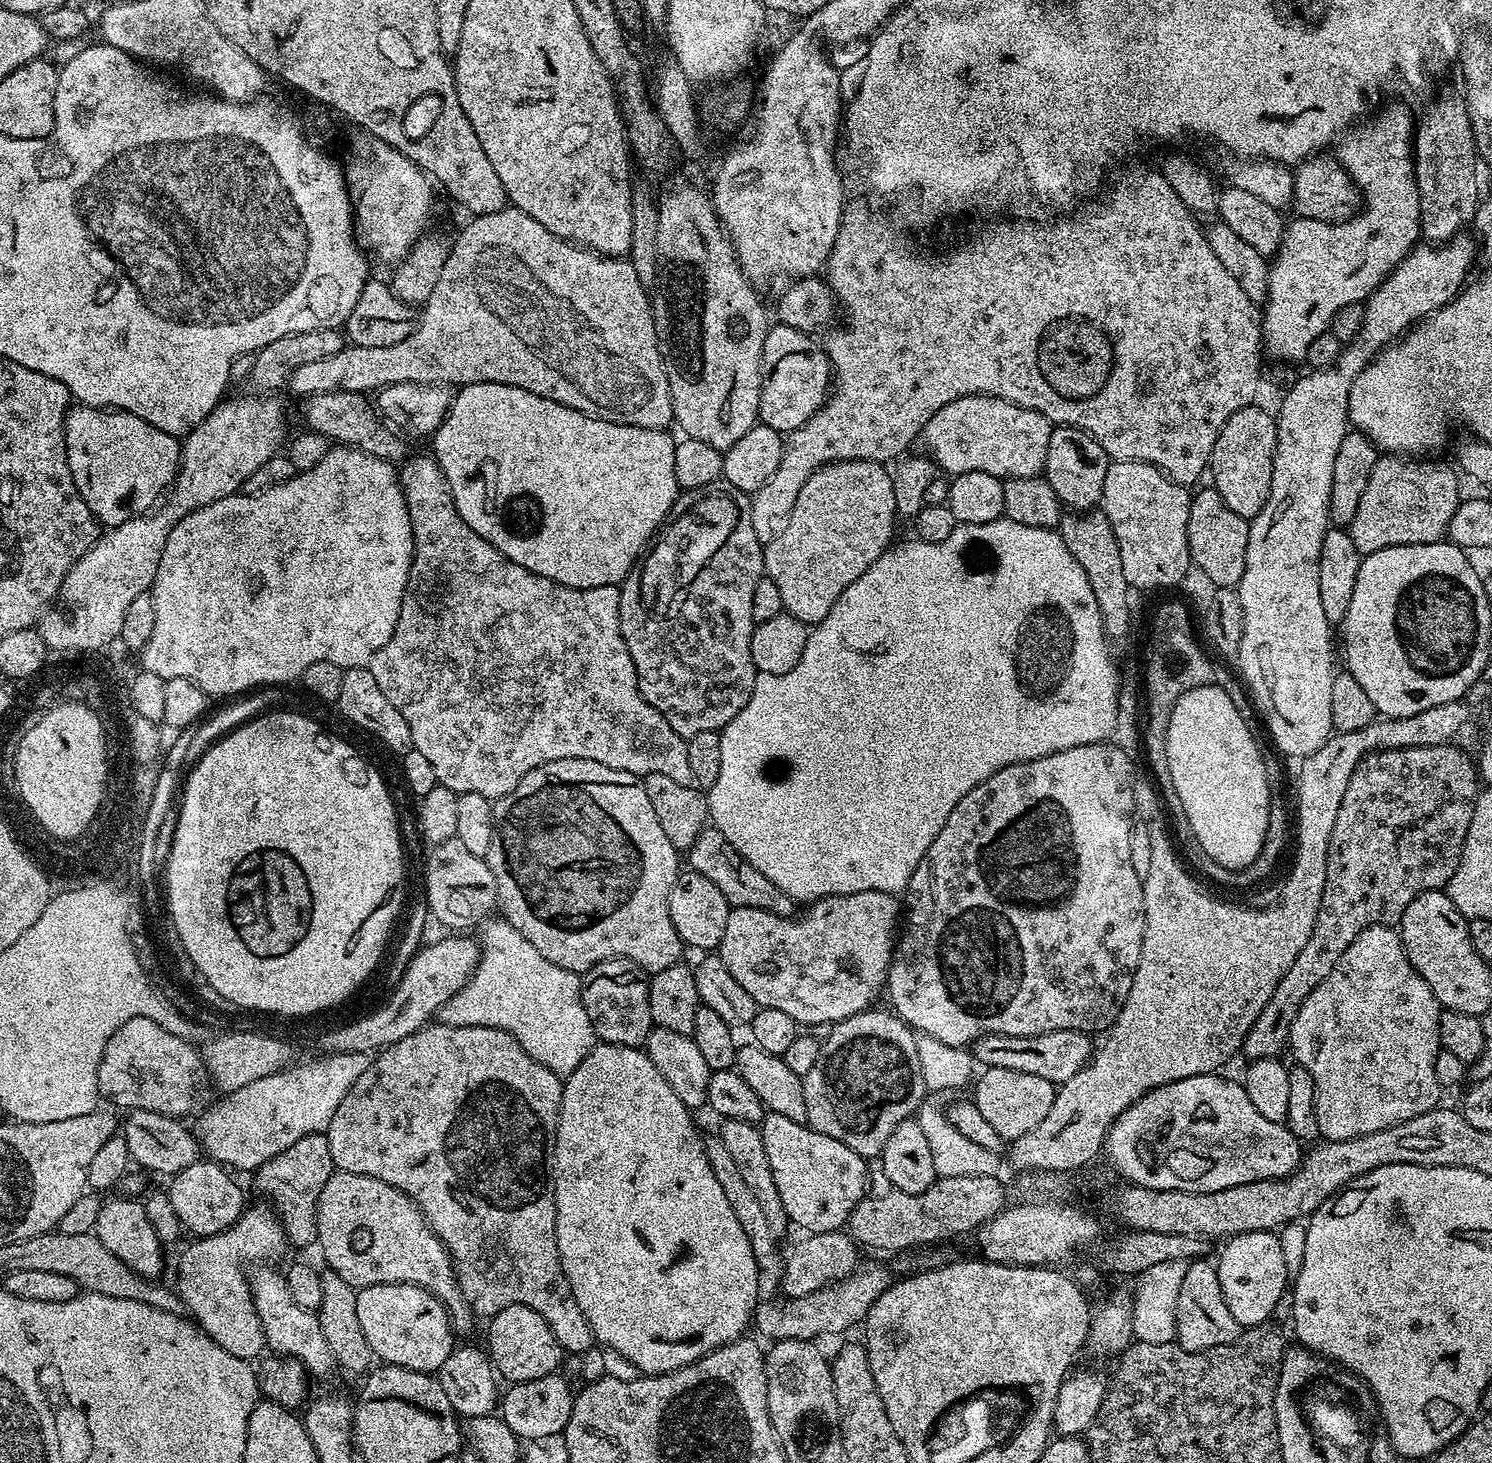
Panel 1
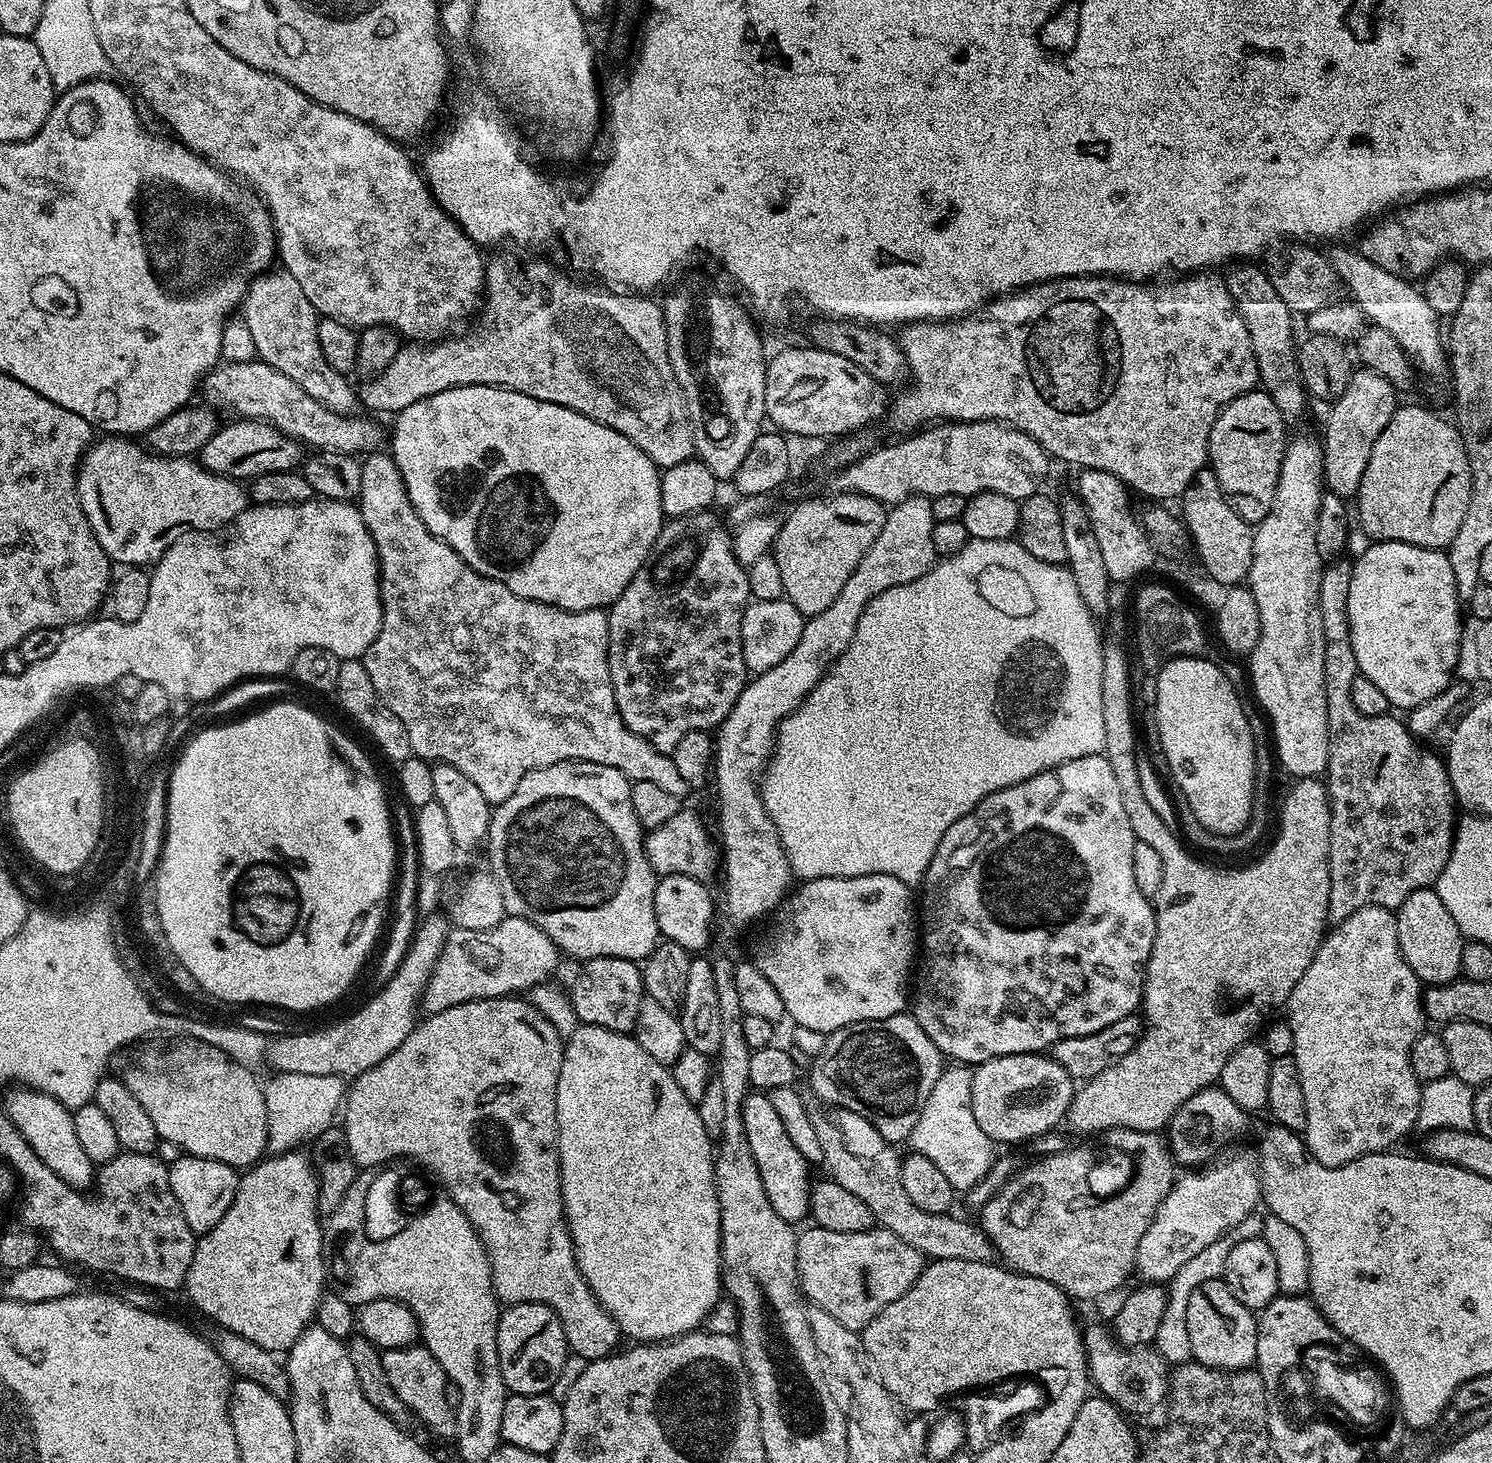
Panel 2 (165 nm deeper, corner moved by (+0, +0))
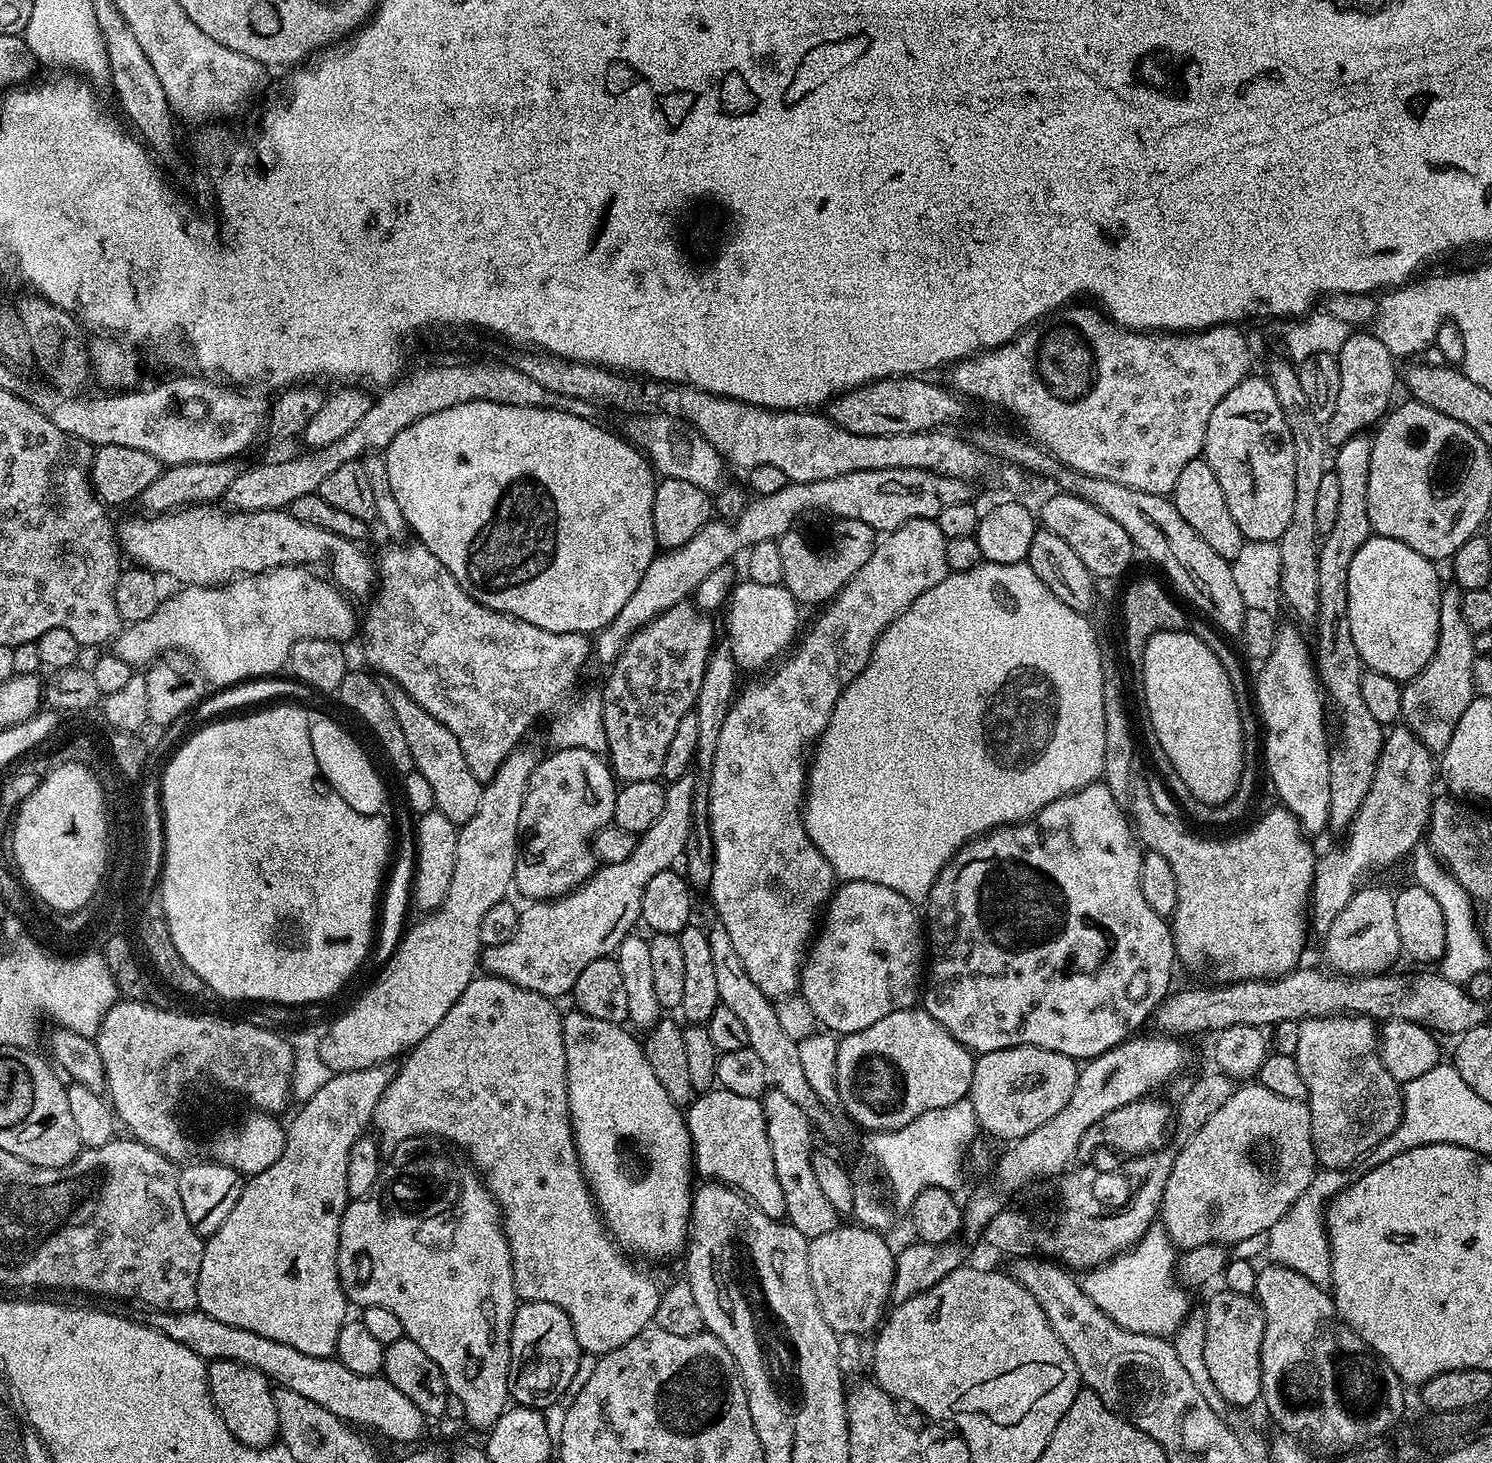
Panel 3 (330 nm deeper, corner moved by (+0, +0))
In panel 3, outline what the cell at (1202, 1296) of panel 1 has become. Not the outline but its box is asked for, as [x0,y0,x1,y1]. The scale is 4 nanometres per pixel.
[1203,1290,1264,1408]

